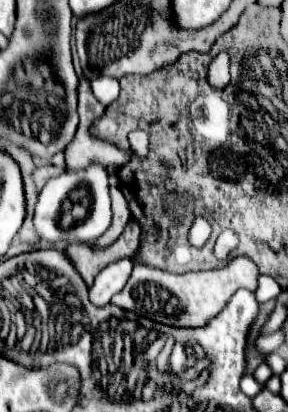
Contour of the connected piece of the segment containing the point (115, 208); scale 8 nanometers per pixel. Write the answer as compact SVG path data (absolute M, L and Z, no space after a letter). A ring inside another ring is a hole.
M110 187L110 197L112 205L112 225L108 227L108 231L94 243L94 247L108 247L108 243L112 243L124 229L124 225L131 218L128 202L122 191L118 187Z

